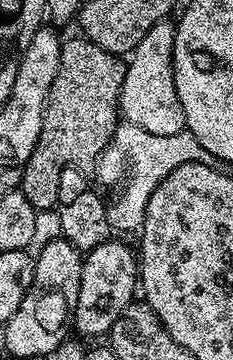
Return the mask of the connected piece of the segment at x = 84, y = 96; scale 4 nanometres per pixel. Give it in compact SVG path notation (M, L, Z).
M77 39L62 40L60 70L56 70L52 90L48 90L40 138L22 168L20 190L35 210L54 208L59 203L58 187L62 184L62 171L65 168L82 168L85 164L93 165L108 146L114 128L120 122L118 99L126 73L123 57L100 50L100 46L88 39Z

